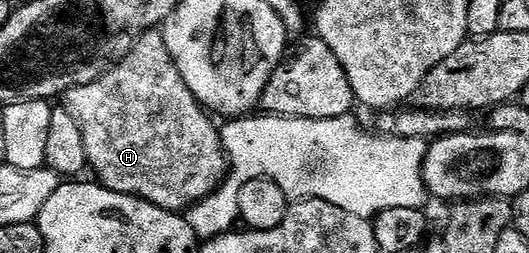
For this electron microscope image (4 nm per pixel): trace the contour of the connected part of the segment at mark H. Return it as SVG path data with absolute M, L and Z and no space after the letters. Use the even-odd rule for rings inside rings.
M159 30L141 35L125 59L90 85L65 91L62 103L82 129L91 174L97 175L93 176L100 186L114 193L153 203L167 211L184 213L213 195L230 170L224 143L220 140L220 127L212 124L213 116L201 107L186 81L182 81L182 73L178 73L178 65L174 65Z

